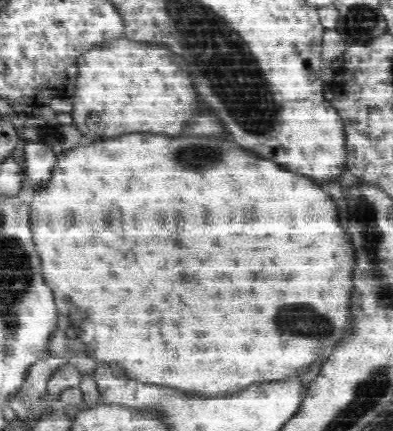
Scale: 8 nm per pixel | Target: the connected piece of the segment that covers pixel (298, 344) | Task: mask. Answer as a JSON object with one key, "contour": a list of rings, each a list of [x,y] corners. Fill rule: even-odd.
{"contour":[[[225,132],[223,134],[207,134],[207,135],[185,135],[185,137],[171,137],[168,135],[151,135],[151,133],[129,133],[129,135],[123,135],[123,137],[117,137],[117,139],[107,139],[107,141],[97,141],[97,143],[91,143],[91,145],[85,145],[85,147],[79,147],[79,149],[73,149],[66,155],[57,159],[55,169],[50,175],[51,183],[47,185],[47,189],[43,193],[37,193],[33,195],[33,203],[30,204],[30,215],[33,219],[33,240],[37,243],[37,249],[41,253],[43,259],[43,269],[47,273],[47,281],[49,285],[53,287],[55,291],[55,299],[57,299],[57,305],[61,305],[61,311],[67,315],[77,315],[77,331],[79,337],[89,341],[91,347],[95,349],[92,351],[95,360],[99,360],[101,364],[110,364],[119,361],[119,365],[123,365],[126,373],[130,378],[139,379],[139,381],[149,381],[149,383],[159,383],[159,385],[169,385],[169,387],[177,387],[177,389],[185,391],[193,391],[193,393],[201,393],[201,395],[225,395],[225,393],[235,393],[235,391],[241,391],[243,387],[247,385],[263,384],[273,382],[285,381],[285,379],[295,379],[301,377],[299,373],[303,373],[303,369],[309,369],[311,365],[319,358],[323,357],[327,359],[331,354],[335,353],[336,349],[345,340],[349,340],[357,333],[358,325],[355,322],[355,315],[353,315],[353,291],[355,291],[355,269],[357,269],[357,253],[355,253],[355,247],[351,243],[351,235],[341,229],[339,225],[339,203],[329,195],[326,187],[323,187],[323,183],[315,180],[313,176],[305,175],[305,173],[299,173],[297,171],[291,171],[271,159],[263,159],[251,150],[239,146],[233,141],[230,135]],[[103,183],[109,185],[109,191],[103,191]],[[93,193],[111,193],[113,199],[101,199],[101,197],[95,197]]]}

